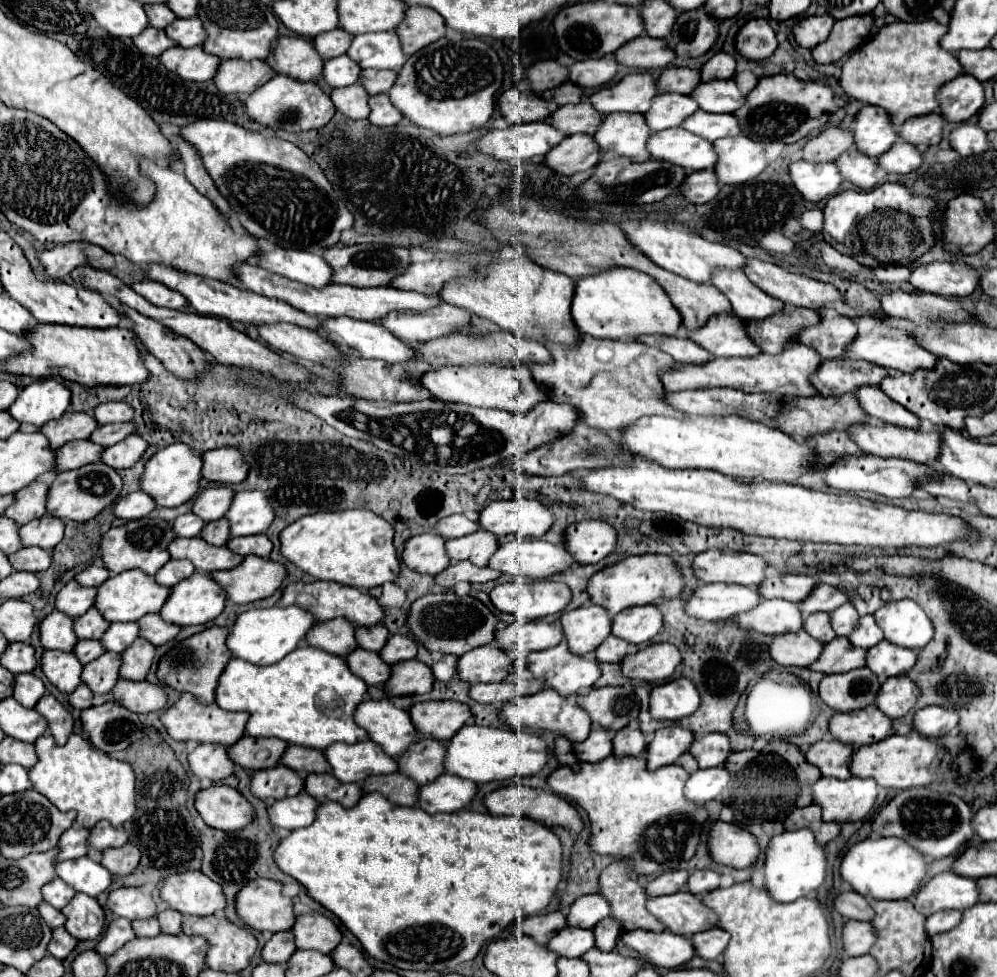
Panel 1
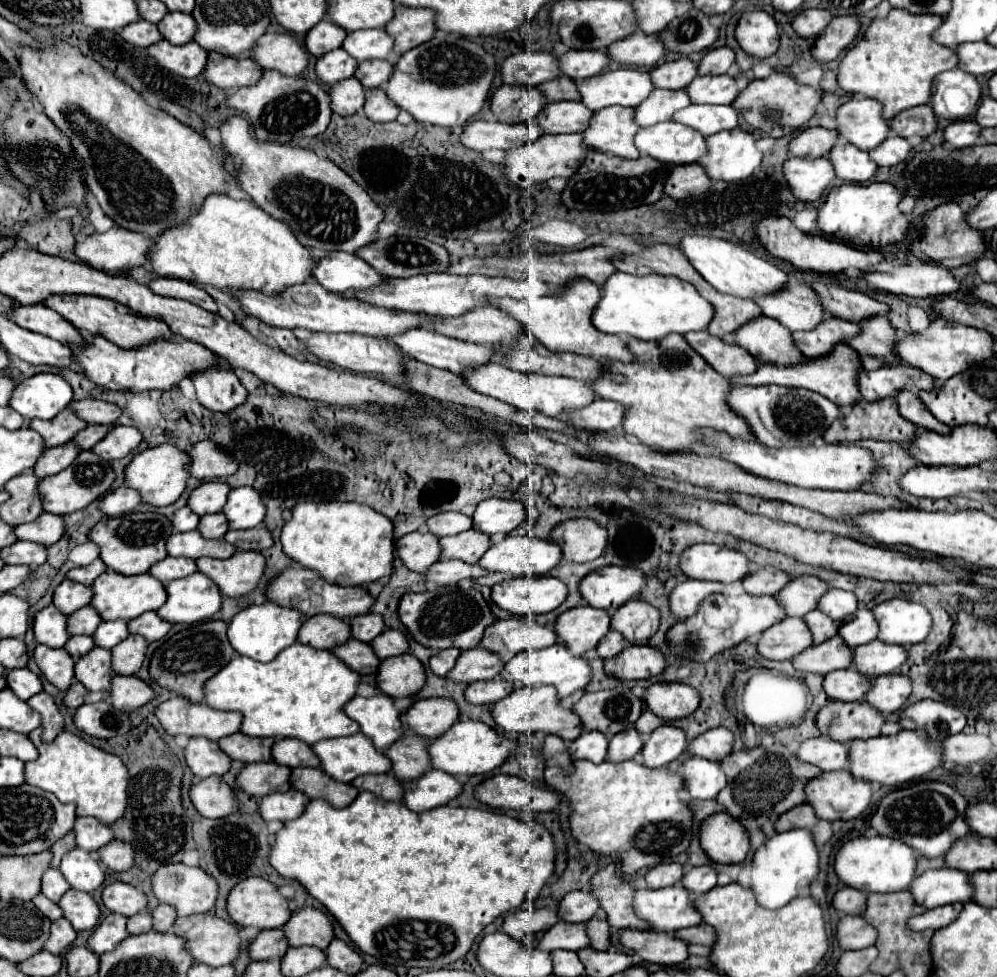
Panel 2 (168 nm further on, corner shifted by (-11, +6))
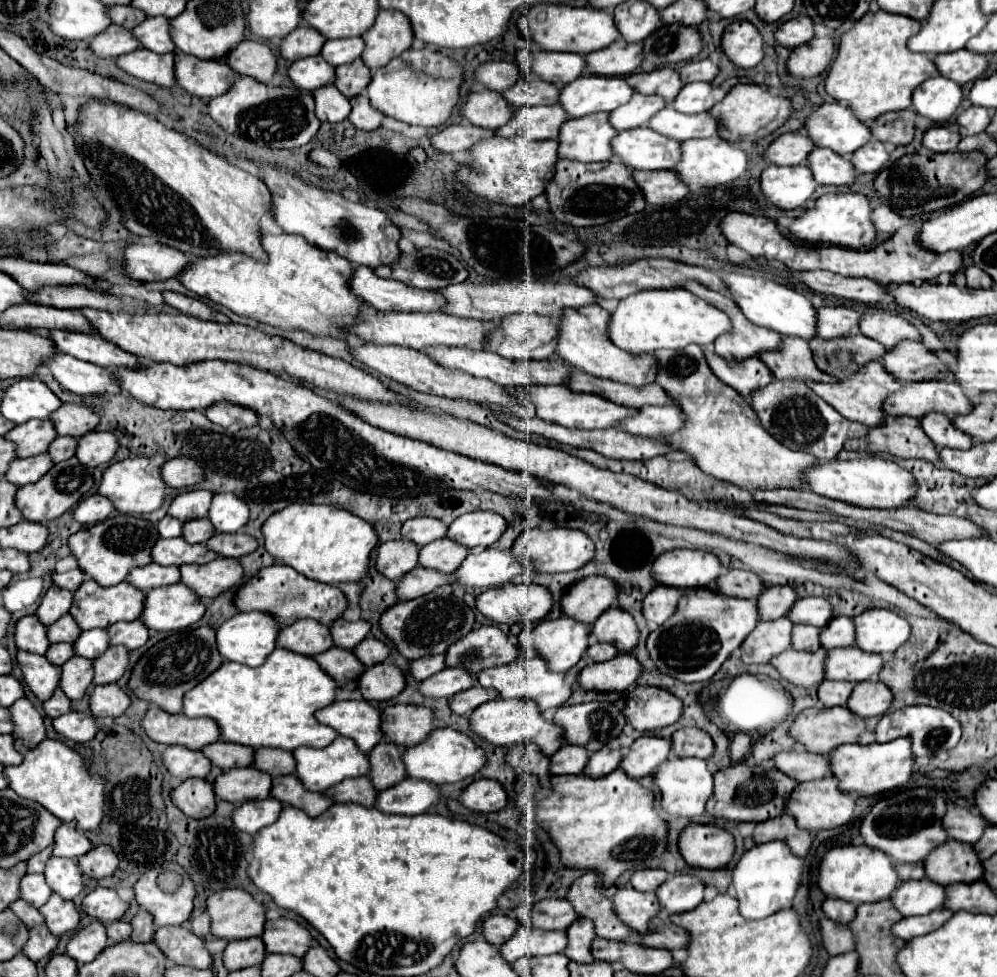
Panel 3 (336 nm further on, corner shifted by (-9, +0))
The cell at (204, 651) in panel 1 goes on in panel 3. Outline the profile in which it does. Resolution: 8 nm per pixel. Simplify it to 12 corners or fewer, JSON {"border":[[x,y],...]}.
{"border":[[212,627],[170,633],[128,687],[166,713],[222,665]]}

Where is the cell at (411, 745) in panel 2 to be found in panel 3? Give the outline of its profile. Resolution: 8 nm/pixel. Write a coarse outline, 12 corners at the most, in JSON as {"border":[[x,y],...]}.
{"border":[[380,741],[366,777],[378,791],[406,777],[400,747]]}

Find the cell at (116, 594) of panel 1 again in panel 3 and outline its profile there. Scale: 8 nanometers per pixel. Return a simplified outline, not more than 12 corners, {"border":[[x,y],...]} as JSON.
{"border":[[130,583],[74,591],[70,615],[80,629],[134,621],[144,593]]}

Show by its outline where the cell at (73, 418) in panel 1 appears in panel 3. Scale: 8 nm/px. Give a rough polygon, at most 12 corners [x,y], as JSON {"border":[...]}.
{"border":[[48,419],[16,425],[4,439],[16,457],[44,453],[56,437]]}

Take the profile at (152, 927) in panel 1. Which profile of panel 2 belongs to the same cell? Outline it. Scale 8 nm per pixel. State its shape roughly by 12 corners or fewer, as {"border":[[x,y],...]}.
{"border":[[148,911],[128,919],[132,935],[152,931],[152,915]]}

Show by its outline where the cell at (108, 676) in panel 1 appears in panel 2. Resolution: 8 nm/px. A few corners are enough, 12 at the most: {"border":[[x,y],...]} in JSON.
{"border":[[94,647],[76,661],[88,691],[108,691],[112,651]]}

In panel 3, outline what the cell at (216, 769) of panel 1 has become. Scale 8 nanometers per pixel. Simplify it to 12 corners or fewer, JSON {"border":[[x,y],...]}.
{"border":[[166,747],[162,763],[174,779],[206,777],[202,751]]}

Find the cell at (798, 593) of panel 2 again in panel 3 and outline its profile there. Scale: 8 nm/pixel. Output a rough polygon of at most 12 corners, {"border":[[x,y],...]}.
{"border":[[772,585],[758,597],[764,621],[788,615],[798,593]]}

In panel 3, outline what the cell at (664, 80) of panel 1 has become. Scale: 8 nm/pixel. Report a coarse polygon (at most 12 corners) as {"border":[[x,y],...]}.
{"border":[[670,67],[628,75],[638,93],[672,103],[682,81]]}

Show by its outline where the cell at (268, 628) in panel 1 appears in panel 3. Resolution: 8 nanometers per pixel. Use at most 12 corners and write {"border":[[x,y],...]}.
{"border":[[260,611],[216,629],[224,659],[258,667],[276,649],[280,625]]}

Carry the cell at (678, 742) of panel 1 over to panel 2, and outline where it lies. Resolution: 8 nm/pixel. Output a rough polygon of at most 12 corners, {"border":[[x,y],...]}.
{"border":[[662,725],[644,743],[642,763],[666,767],[686,751],[684,729]]}

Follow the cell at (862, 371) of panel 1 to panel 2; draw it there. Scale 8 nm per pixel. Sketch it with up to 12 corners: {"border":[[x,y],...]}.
{"border":[[912,365],[860,369],[864,399],[894,397],[904,387],[934,389],[934,379]]}

